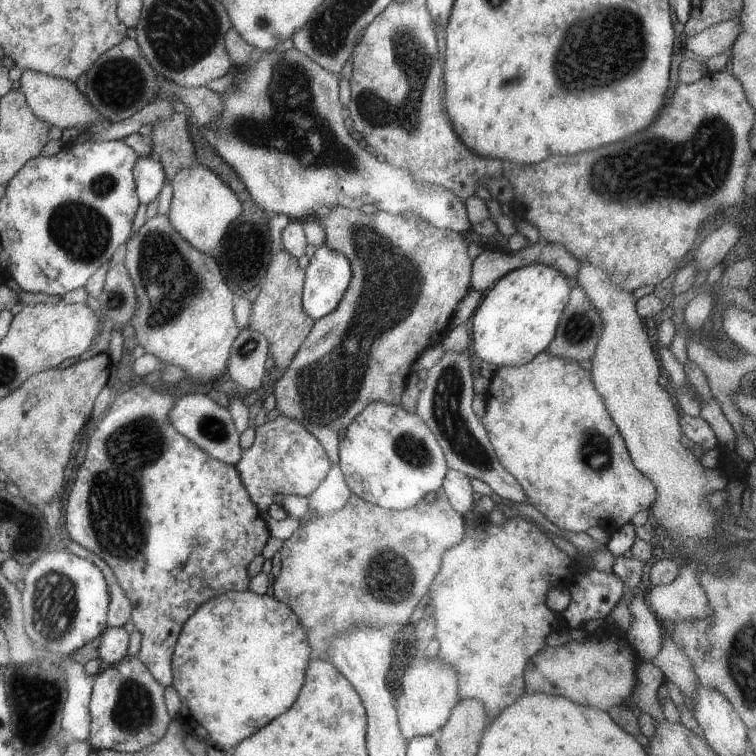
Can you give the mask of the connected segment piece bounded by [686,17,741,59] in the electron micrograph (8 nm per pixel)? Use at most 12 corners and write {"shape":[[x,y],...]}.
{"shape":[[738,17],[693,37],[687,50],[710,59],[729,52],[740,31]]}

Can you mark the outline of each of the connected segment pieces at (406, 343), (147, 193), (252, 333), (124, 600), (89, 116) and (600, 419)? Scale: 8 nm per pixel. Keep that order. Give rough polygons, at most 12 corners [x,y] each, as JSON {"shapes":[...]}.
{"shapes":[[[336,205],[352,276],[275,384],[339,464],[471,287],[469,242]],[[154,154],[138,157],[133,175],[140,203],[166,185]],[[250,326],[232,343],[226,372],[246,390],[262,386],[269,342]],[[96,554],[86,558],[104,574],[111,601],[108,627],[123,627],[133,604],[114,571]],[[30,69],[19,89],[52,127],[106,121],[76,83]],[[579,362],[499,367],[481,418],[559,529],[619,529],[656,487]]]}

